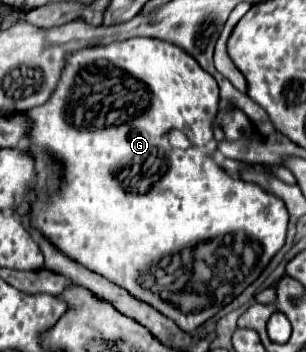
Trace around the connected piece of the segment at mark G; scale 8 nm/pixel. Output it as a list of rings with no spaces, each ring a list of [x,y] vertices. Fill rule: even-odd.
[[[133,37],[69,55],[49,103],[27,111],[33,119],[31,143],[35,145],[29,151],[33,155],[49,151],[65,165],[63,189],[43,203],[31,203],[33,223],[39,227],[41,235],[51,239],[67,257],[153,305],[187,333],[193,333],[207,319],[217,315],[261,275],[267,263],[285,245],[289,223],[285,203],[281,203],[277,195],[261,191],[257,183],[245,183],[243,179],[227,175],[225,169],[213,161],[211,154],[218,148],[213,135],[217,113],[217,81],[181,47],[153,37]],[[173,130],[185,133],[191,144],[189,149],[175,149],[169,143],[169,133]]]

